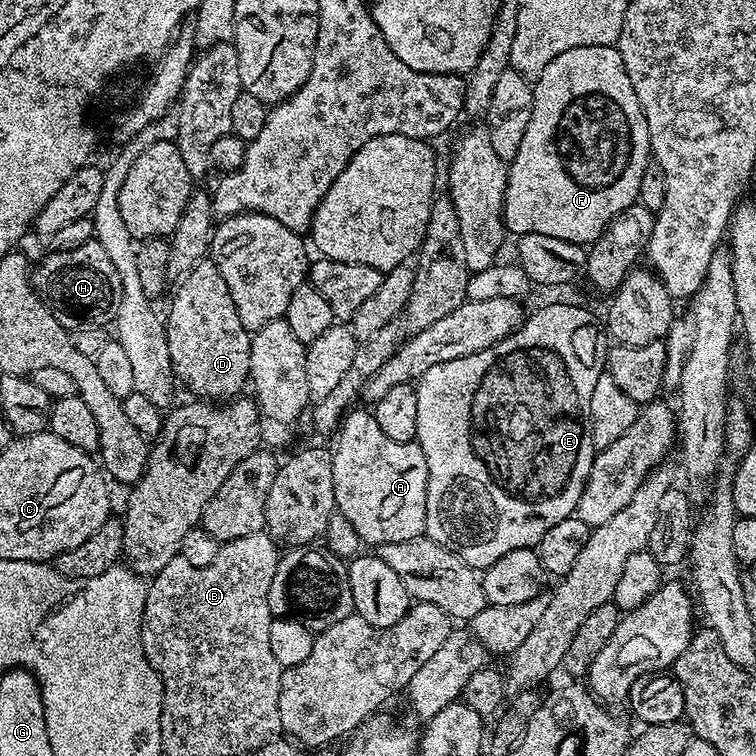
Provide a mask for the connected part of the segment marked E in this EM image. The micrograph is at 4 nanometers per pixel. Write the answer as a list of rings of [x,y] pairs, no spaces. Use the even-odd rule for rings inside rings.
[[[548,304],[545,308],[538,309],[533,316],[531,313],[531,315],[525,319],[520,329],[514,334],[507,336],[502,342],[498,342],[478,354],[470,354],[466,358],[454,358],[450,362],[438,362],[438,366],[430,366],[430,370],[426,370],[426,374],[421,376],[416,384],[416,393],[418,394],[418,434],[416,435],[416,440],[428,459],[428,502],[430,505],[430,524],[433,529],[436,527],[436,532],[434,532],[435,539],[439,540],[440,543],[444,544],[447,548],[451,548],[452,551],[458,553],[471,568],[483,570],[489,568],[494,562],[498,562],[498,558],[502,558],[502,554],[510,554],[510,550],[530,548],[539,545],[542,537],[544,537],[555,524],[562,522],[567,516],[571,516],[577,511],[580,499],[591,478],[592,468],[596,464],[596,456],[598,453],[596,442],[598,443],[598,435],[593,408],[595,406],[596,391],[599,390],[602,381],[605,379],[606,365],[609,363],[609,360],[610,343],[608,344],[608,336],[604,333],[604,328],[600,325],[599,318],[596,317],[590,309],[579,308],[576,304]]]

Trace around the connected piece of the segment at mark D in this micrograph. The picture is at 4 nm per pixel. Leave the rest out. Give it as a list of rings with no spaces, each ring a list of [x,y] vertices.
[[[209,258],[203,260],[198,266],[194,266],[194,270],[190,270],[190,274],[186,279],[179,281],[176,292],[176,297],[172,300],[172,309],[166,312],[166,325],[168,330],[170,358],[172,359],[172,369],[175,375],[185,380],[194,391],[197,392],[197,397],[207,398],[212,402],[224,402],[229,398],[236,398],[241,395],[240,392],[250,380],[250,350],[252,349],[252,338],[250,333],[242,326],[242,318],[238,318],[238,310],[234,306],[234,298],[230,298],[230,286],[226,286],[226,278],[222,278],[222,270],[218,270],[215,259]]]

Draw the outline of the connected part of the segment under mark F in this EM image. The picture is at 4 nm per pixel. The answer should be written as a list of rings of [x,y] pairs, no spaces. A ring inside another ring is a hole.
[[[595,44],[594,46],[574,46],[554,62],[550,62],[538,76],[538,87],[536,88],[536,109],[530,118],[530,126],[526,128],[526,138],[522,140],[522,146],[518,154],[510,161],[508,170],[508,194],[505,200],[505,215],[509,227],[516,234],[525,232],[537,232],[538,234],[550,234],[554,238],[566,238],[566,242],[575,244],[591,245],[608,228],[609,222],[618,214],[622,214],[632,204],[637,203],[640,198],[640,188],[644,184],[644,175],[652,156],[652,142],[648,119],[644,113],[642,102],[636,93],[633,73],[626,63],[626,56],[619,47],[610,44]]]

